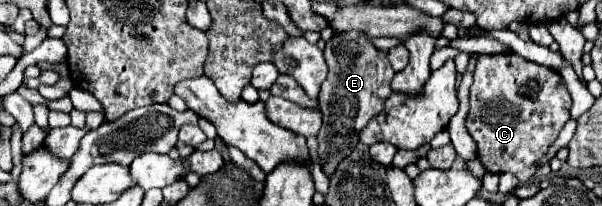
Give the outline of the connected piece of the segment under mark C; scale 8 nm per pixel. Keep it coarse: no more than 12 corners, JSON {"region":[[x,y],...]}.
{"region":[[478,55],[466,127],[520,183],[570,119],[558,71]]}

